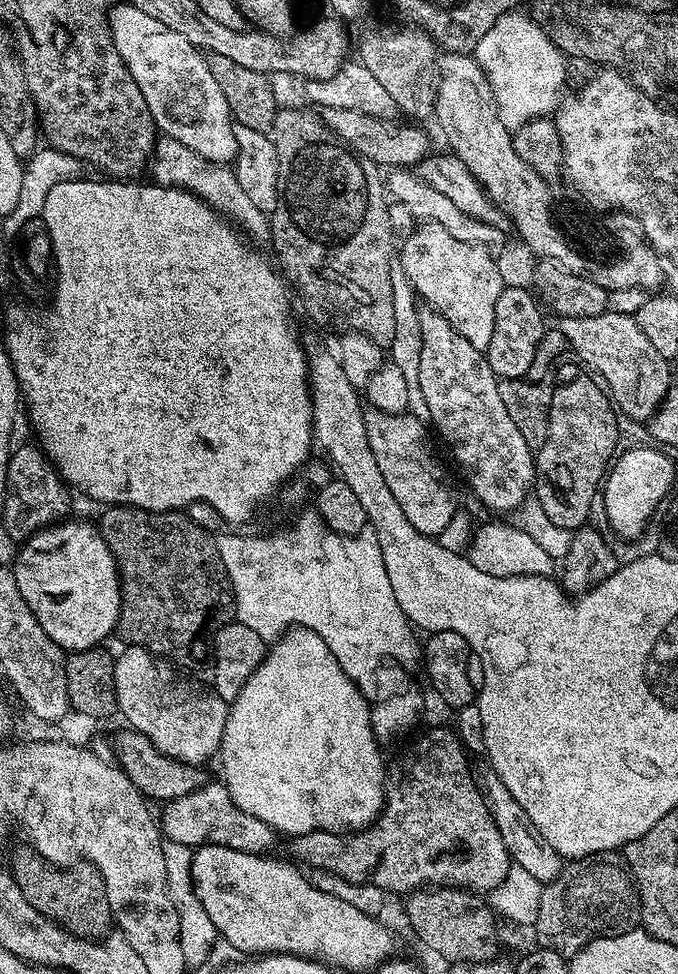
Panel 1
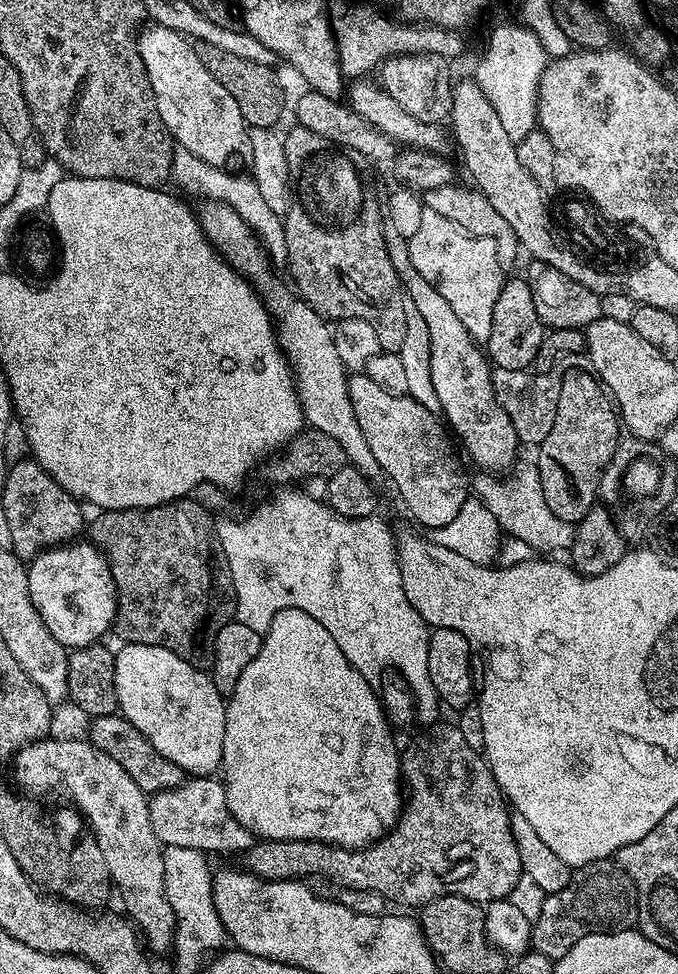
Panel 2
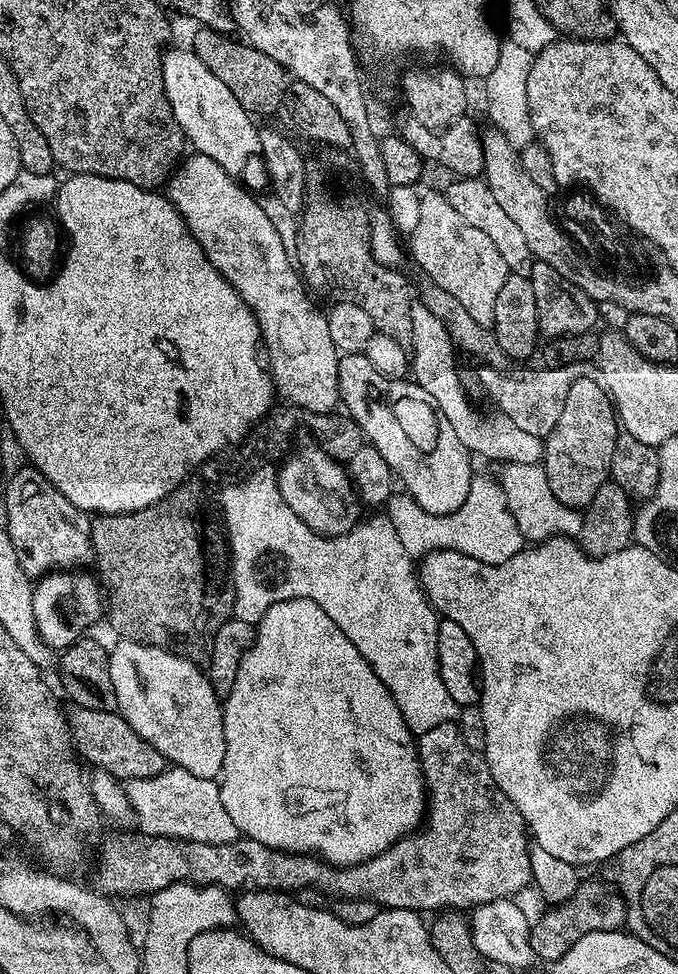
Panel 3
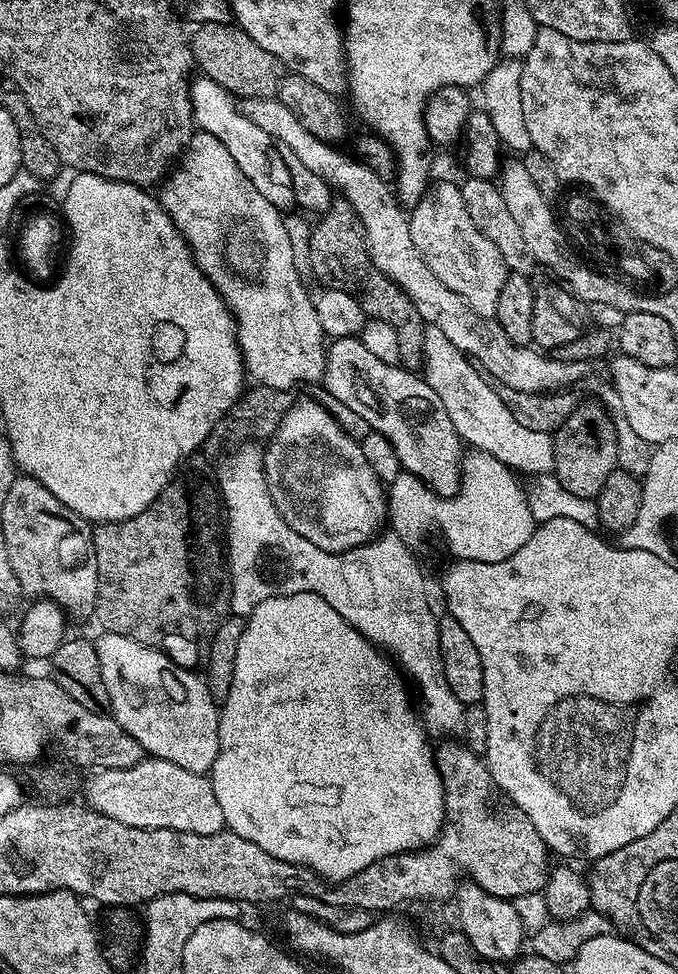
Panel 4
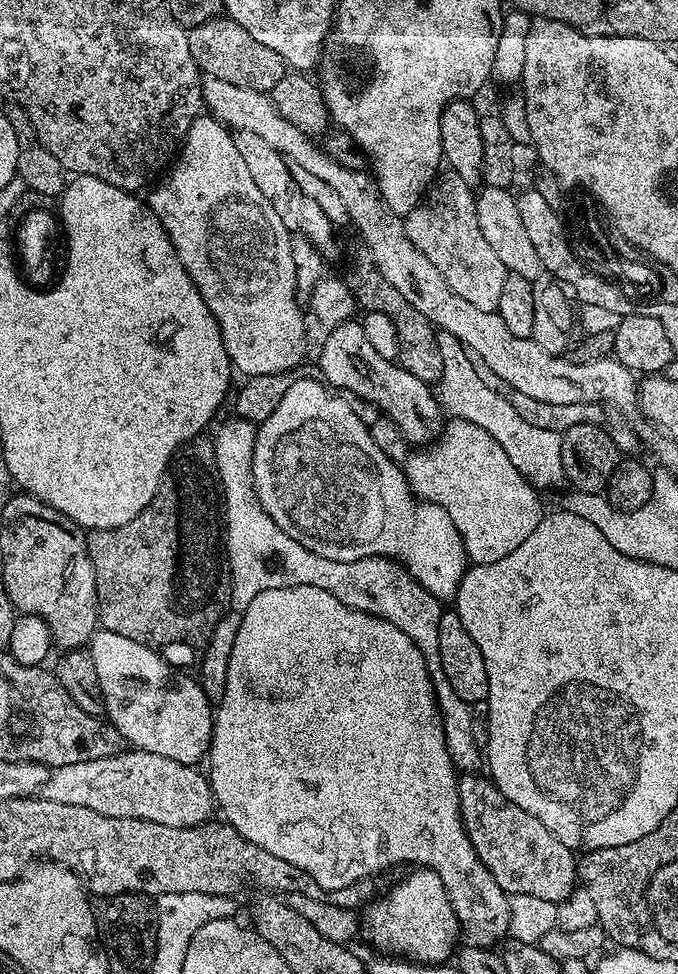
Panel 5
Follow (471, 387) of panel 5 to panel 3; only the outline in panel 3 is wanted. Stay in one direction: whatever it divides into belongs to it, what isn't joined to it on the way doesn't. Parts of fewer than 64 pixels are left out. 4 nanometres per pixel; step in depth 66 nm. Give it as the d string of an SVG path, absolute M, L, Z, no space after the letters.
M422 302L413 303L410 310L410 322L412 323L412 338L410 341L410 372L416 383L434 398L434 402L450 418L458 438L462 438L462 446L466 446L469 452L477 457L485 456L488 460L501 460L501 465L512 463L541 463L544 454L544 441L525 431L518 430L510 422L510 418L493 414L483 420L476 416L472 424L464 421L464 415L468 412L468 404L464 401L464 392L460 389L460 376L456 373L456 360L452 357L454 345L448 337L448 331L443 322Z

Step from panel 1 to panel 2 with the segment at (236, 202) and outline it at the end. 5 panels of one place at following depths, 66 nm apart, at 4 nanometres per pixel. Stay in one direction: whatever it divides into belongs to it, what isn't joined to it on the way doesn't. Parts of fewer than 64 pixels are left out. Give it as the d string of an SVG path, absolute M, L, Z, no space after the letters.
M179 149L173 153L172 164L169 175L172 182L176 182L177 186L184 191L202 196L204 200L214 200L221 204L231 206L241 218L253 228L253 231L264 243L264 248L268 252L273 265L284 266L288 263L288 255L286 254L286 230L284 229L284 221L281 213L270 202L266 202L263 198L259 186L255 181L246 175L240 175L240 172L233 172L210 166L198 158L197 155L190 154L189 151Z

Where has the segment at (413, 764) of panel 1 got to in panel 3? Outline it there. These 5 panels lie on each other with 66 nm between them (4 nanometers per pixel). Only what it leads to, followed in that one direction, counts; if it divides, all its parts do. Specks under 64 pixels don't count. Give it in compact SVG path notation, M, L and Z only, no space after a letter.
M449 722L447 724L439 724L430 730L419 733L416 740L416 753L420 755L420 769L424 775L426 785L426 819L423 821L422 827L409 836L401 838L397 844L392 844L382 854L378 854L374 858L370 858L361 864L352 864L348 868L339 868L337 864L328 864L319 856L313 856L306 852L283 852L277 848L270 846L262 846L262 842L241 838L234 842L226 842L225 844L211 844L210 842L202 842L196 840L175 840L174 838L166 838L165 836L145 836L143 834L135 834L136 836L112 836L100 848L100 857L94 860L94 868L96 864L96 884L95 887L101 893L107 894L109 897L116 896L144 896L162 890L171 884L179 884L181 882L191 882L201 886L215 886L225 890L255 890L257 892L287 892L289 894L299 894L306 891L321 892L324 896L333 896L334 898L358 898L359 900L369 900L380 905L381 909L385 908L405 908L411 912L421 914L435 913L437 910L468 910L478 904L486 902L494 902L495 900L507 900L515 898L524 888L532 884L532 871L530 870L530 836L526 831L526 825L522 814L518 814L518 806L514 806L514 802L510 802L510 798L506 798L506 794L502 794L502 790L494 782L494 778L490 774L488 764L484 760L481 753L470 750L470 746L466 746L466 741L462 739L459 723Z

